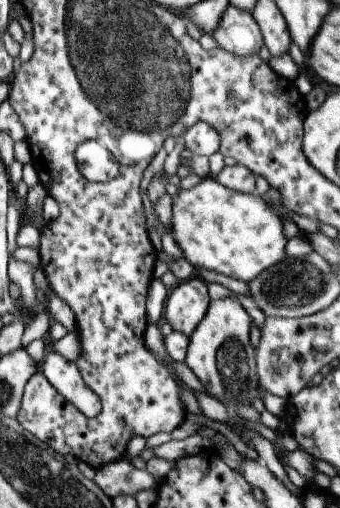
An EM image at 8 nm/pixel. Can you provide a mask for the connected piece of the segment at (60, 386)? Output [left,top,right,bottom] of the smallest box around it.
[39,351,99,417]

